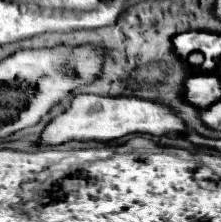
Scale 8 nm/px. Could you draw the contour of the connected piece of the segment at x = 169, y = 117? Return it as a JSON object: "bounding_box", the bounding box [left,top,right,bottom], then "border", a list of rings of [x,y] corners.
{"bounding_box":[41,94,185,144],"border":[[[77,94],[73,96],[73,104],[53,118],[47,128],[41,132],[41,144],[63,144],[71,140],[79,142],[109,142],[119,136],[139,132],[139,134],[173,134],[173,132],[183,132],[185,124],[183,118],[179,118],[169,106],[151,102],[151,100],[141,100],[135,96],[97,96],[97,94]]]}

